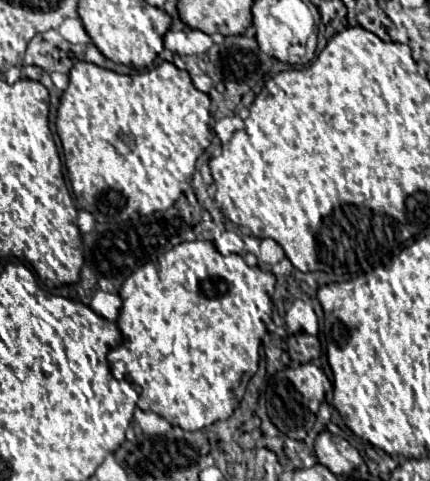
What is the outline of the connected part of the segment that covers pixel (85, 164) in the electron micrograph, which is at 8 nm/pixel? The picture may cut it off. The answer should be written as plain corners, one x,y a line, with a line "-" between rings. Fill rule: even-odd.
78,61
74,63
74,67
70,69
69,73
69,85
68,89
64,91
62,99
60,99
60,107
58,107
58,119
56,119
56,127
58,127
58,135
60,135
60,141
62,141
62,147
64,147
64,159
68,159
68,177
70,183
72,183
72,191
74,191
74,197
78,201
78,205
92,213
94,219
98,223
110,223
110,221
120,221
120,219
128,219
132,217
132,213
138,213
138,215
150,215
150,213
156,213
156,211
164,211
164,209
170,209
178,197
182,195
182,185
189,185
192,179
192,173
194,173
194,165
196,165
196,159
210,147
212,139
214,139
214,133
210,129
210,97
202,91
198,91
192,81
190,81
190,75
186,71
180,71
176,65
164,61
162,65
154,67
152,71
145,71
144,73
136,73
136,75
127,75
114,73
114,71
108,71
108,69
102,69
94,63
86,63
86,61
-
154,141
172,141
172,153
168,153
168,157
164,153
160,153
154,145
-
178,141
194,141
194,151
200,151
200,153
192,153
192,147
178,147

